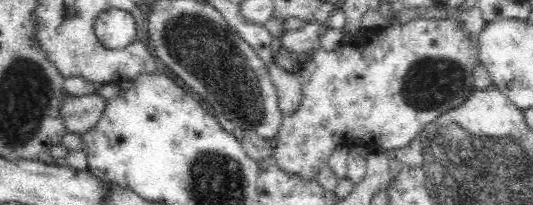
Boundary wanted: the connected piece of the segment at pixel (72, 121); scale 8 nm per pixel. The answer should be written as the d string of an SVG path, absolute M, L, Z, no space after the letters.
M97 92L79 97L66 95L60 110L65 130L79 134L92 129L101 118L105 101Z

